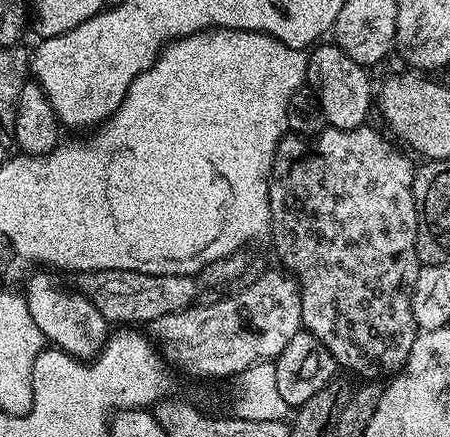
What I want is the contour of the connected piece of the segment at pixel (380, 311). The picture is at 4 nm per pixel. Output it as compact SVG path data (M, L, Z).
M369 124L358 126L356 130L338 130L335 126L328 126L320 134L303 137L298 134L286 133L275 149L275 159L271 165L271 183L269 184L269 212L271 225L269 239L275 254L279 257L278 265L299 283L301 296L301 320L303 329L308 330L335 357L336 363L355 374L360 374L363 380L383 380L394 376L403 369L409 360L409 352L413 352L413 340L417 327L413 320L411 307L411 289L421 269L417 256L417 224L419 213L415 207L413 196L413 180L417 169L416 163L411 163L397 147L390 142L390 137L382 138Z

